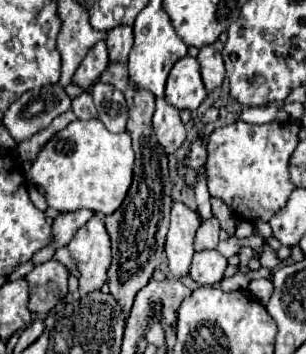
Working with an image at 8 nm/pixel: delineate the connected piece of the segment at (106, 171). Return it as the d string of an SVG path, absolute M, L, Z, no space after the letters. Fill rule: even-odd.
M77 119L51 137L29 175L35 185L45 189L49 207L59 213L91 209L95 213L111 215L121 207L129 183L133 181L133 147L129 133L109 133L99 119Z

